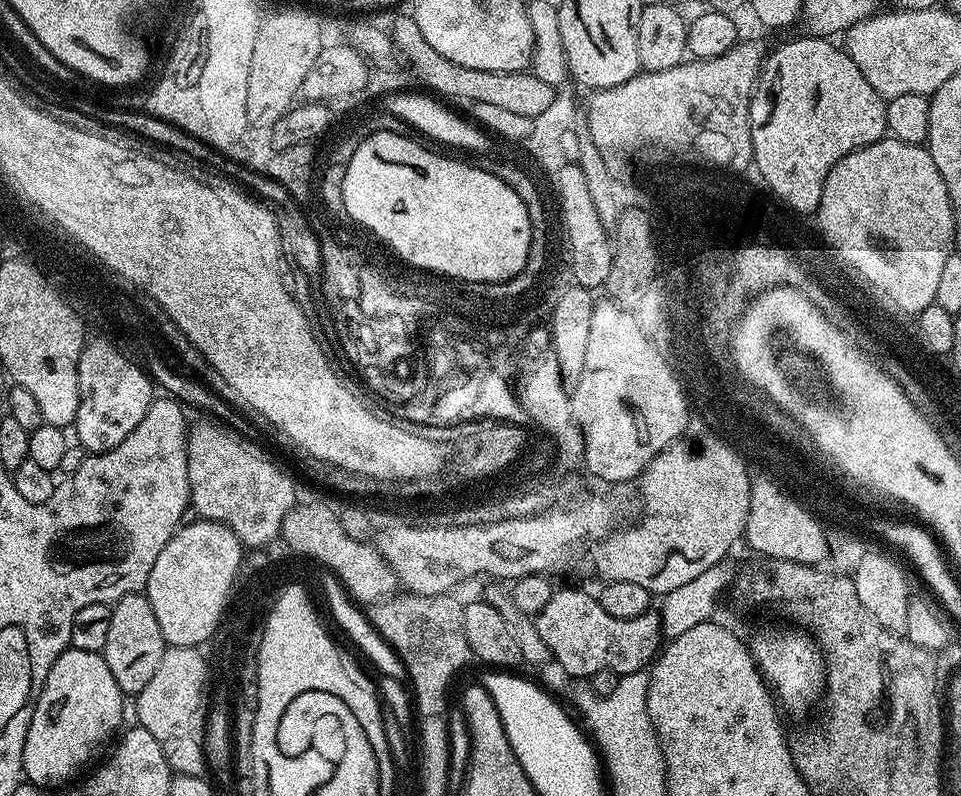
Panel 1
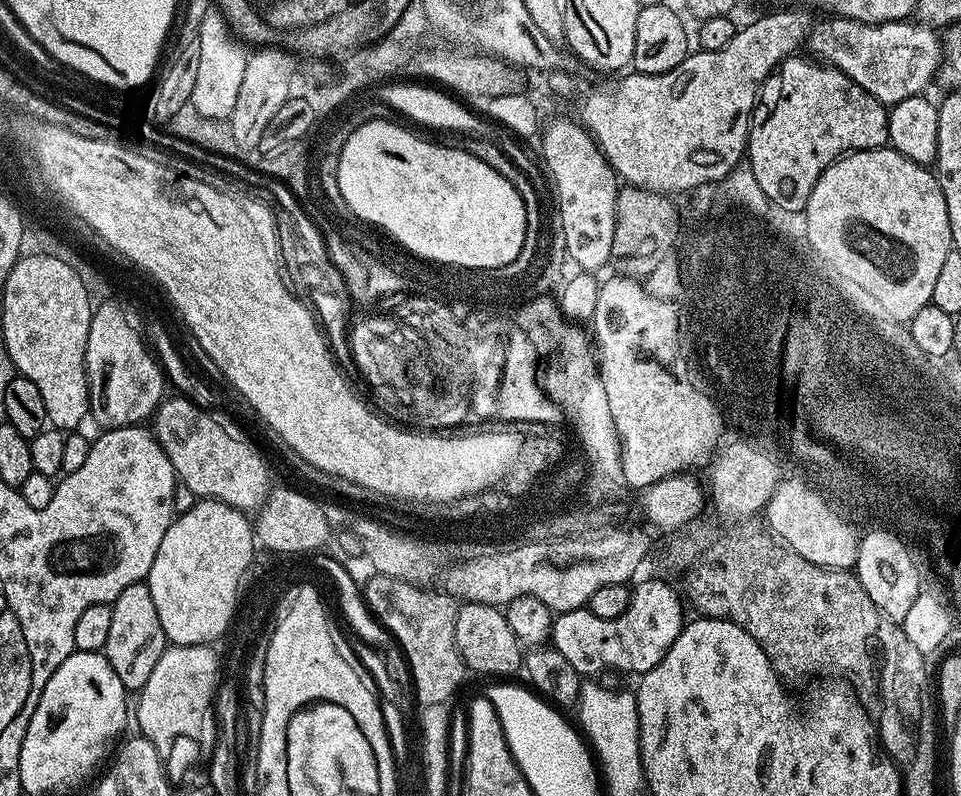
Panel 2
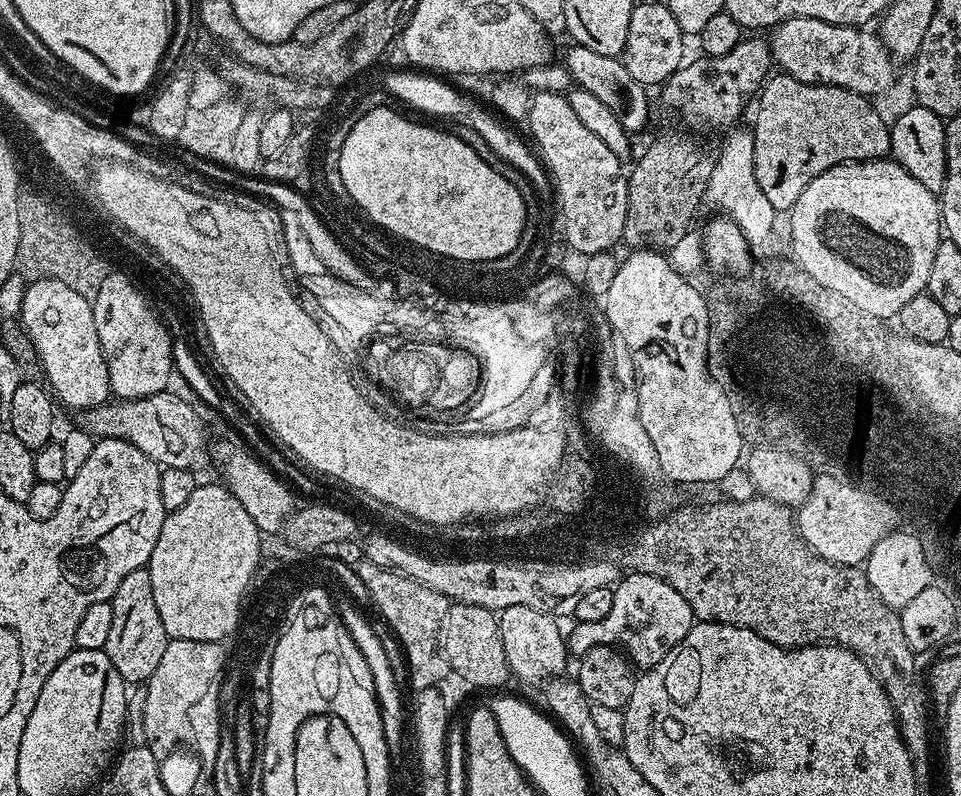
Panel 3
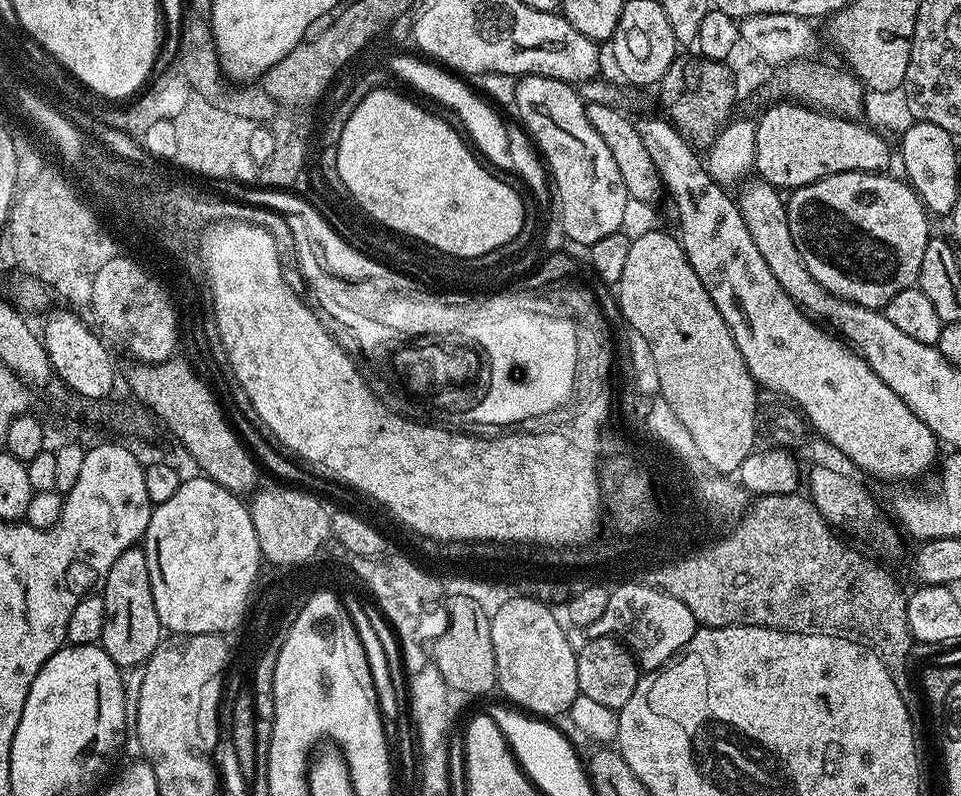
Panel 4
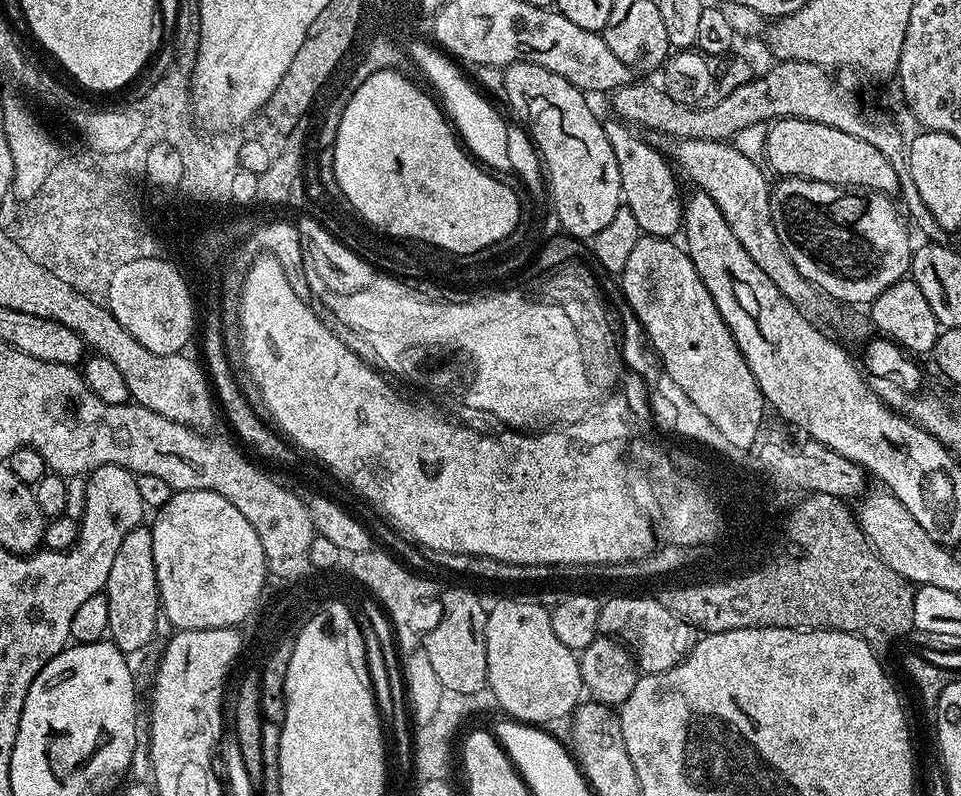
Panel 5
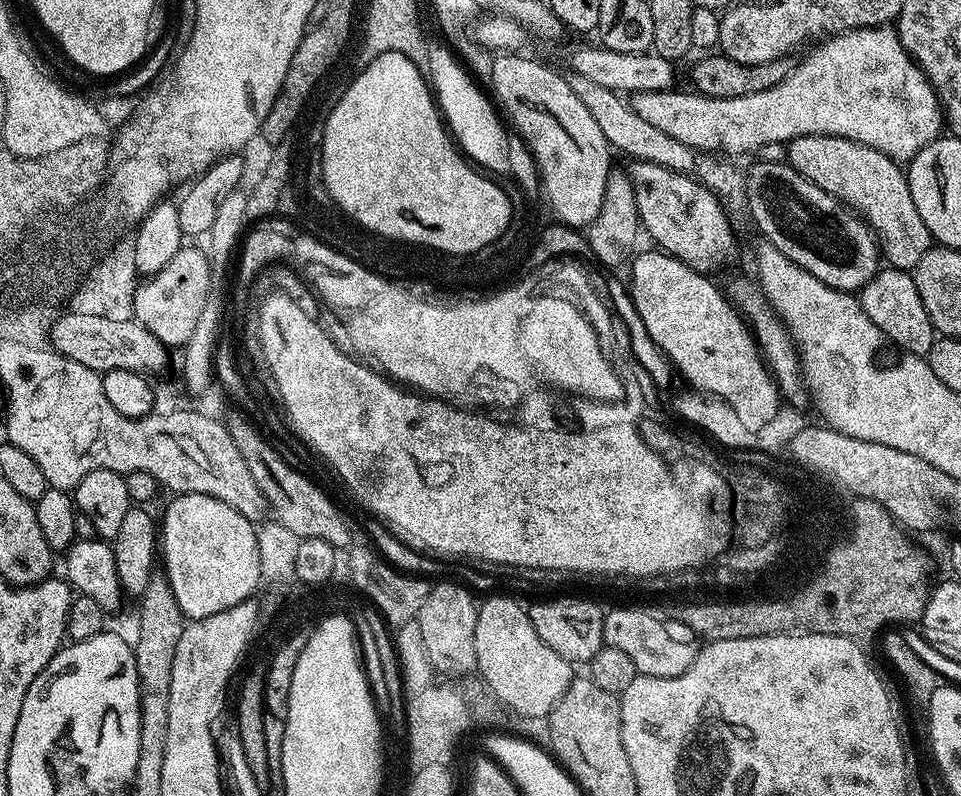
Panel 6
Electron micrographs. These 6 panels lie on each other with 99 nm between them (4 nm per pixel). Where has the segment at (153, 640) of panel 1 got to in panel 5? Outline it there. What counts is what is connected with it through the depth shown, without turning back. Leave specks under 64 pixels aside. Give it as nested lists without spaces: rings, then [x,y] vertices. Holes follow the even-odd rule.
[[[151,527],[135,528],[126,534],[126,538],[122,538],[122,546],[118,546],[118,555],[110,565],[110,574],[106,578],[102,594],[110,606],[108,636],[111,643],[125,654],[133,654],[139,648],[146,647],[156,632],[156,619],[159,621],[162,616]]]

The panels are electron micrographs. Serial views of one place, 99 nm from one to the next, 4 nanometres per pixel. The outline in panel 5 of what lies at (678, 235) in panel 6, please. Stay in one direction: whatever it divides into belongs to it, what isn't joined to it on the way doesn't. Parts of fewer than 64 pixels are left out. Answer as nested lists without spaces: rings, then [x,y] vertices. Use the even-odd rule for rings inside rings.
[[[616,118],[611,119],[605,119],[603,126],[606,139],[610,142],[610,150],[614,150],[614,159],[618,162],[623,203],[632,211],[634,218],[638,218],[638,226],[643,235],[675,237],[682,228],[684,200],[682,192],[680,196],[679,186],[676,185],[677,173],[673,165],[666,156],[664,161],[664,156],[658,149],[651,148],[636,133],[631,132],[634,130],[627,123]]]

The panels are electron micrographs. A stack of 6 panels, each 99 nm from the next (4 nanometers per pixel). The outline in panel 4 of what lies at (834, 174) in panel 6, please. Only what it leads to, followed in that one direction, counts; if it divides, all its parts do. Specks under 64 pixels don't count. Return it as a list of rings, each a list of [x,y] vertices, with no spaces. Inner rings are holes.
[[[776,102],[766,107],[756,120],[757,142],[754,172],[761,180],[765,180],[770,187],[777,190],[795,190],[814,183],[834,174],[843,172],[882,172],[887,173],[888,168],[894,164],[894,152],[888,149],[889,142],[883,135],[861,122],[859,119],[848,119],[835,116],[829,112],[817,111],[807,104],[793,102]]]

